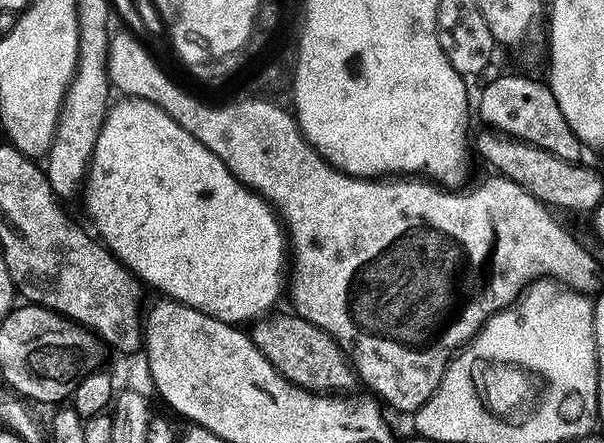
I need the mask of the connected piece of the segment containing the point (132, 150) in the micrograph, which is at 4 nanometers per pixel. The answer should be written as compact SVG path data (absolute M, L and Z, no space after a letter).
M124 98L109 111L108 119L98 138L97 148L93 152L91 168L87 181L82 188L82 201L88 207L88 216L92 219L95 235L106 245L109 252L132 274L149 288L157 288L167 299L184 304L208 316L218 318L227 324L248 326L267 317L280 300L280 287L286 284L286 232L281 217L275 208L252 189L246 187L201 140L195 140L189 132L182 130L174 118L170 118L158 106L145 100Z

